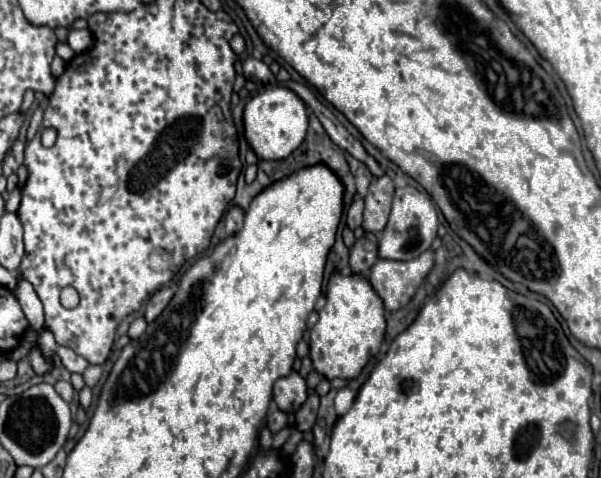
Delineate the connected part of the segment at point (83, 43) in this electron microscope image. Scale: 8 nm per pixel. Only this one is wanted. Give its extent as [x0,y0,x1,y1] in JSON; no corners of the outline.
[67,29,93,53]

